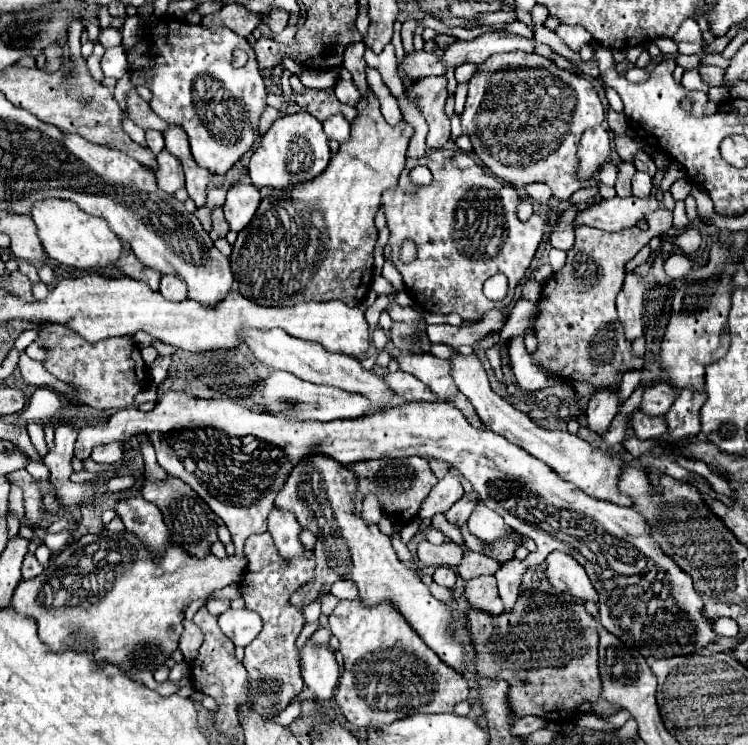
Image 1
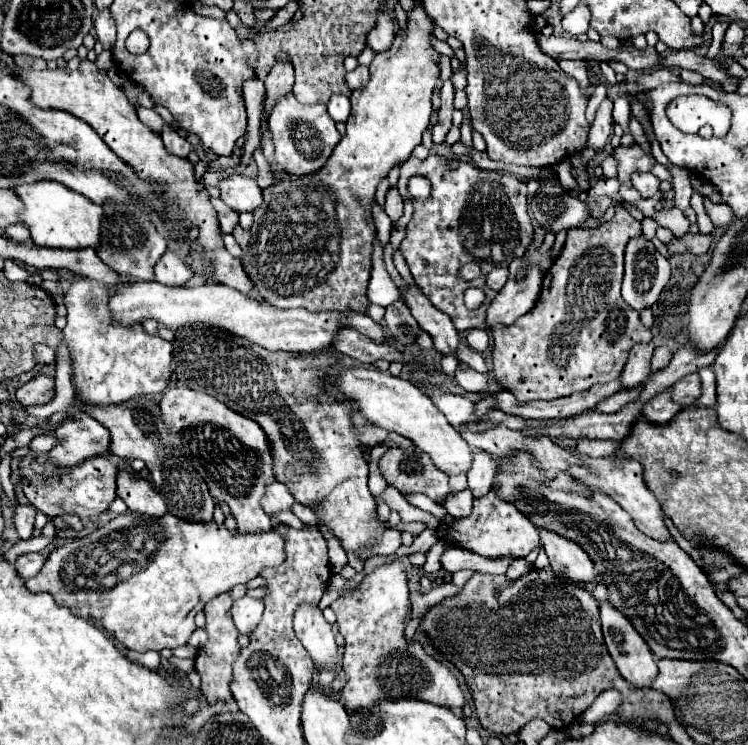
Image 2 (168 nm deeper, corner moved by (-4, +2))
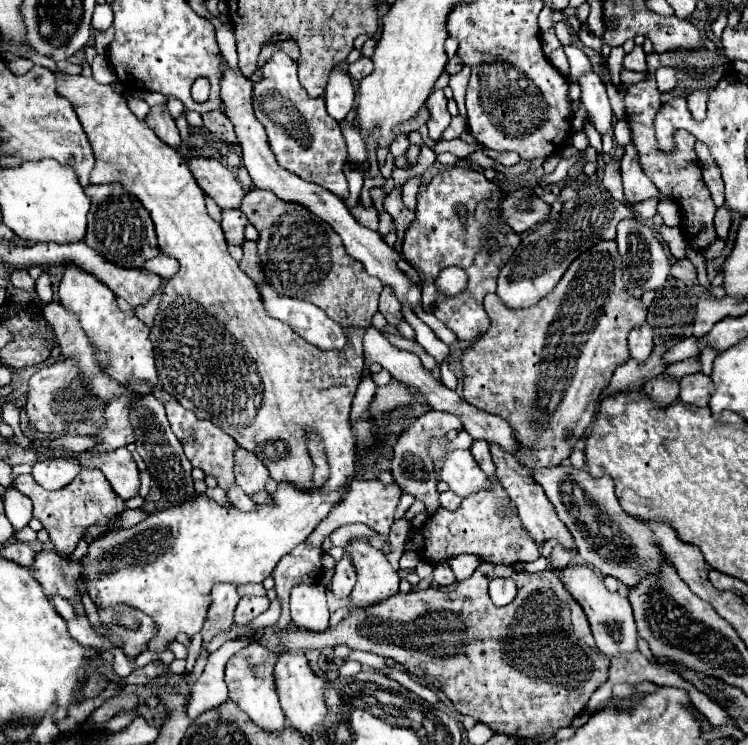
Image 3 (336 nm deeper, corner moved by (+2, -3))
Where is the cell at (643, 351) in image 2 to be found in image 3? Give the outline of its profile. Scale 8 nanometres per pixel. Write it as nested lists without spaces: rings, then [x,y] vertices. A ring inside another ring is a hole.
[[[644,322],[642,326],[636,326],[630,334],[628,334],[628,346],[630,346],[630,354],[636,360],[646,360],[654,348],[654,332],[652,328]]]

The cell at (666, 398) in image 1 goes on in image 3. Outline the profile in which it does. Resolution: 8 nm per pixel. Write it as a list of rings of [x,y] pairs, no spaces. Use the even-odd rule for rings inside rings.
[[[698,372],[684,376],[680,380],[680,400],[686,404],[696,404],[696,406],[708,406],[708,400],[714,392],[714,382],[710,376]]]

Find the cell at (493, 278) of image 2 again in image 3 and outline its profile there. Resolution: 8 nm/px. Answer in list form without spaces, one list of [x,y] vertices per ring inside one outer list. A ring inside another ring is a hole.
[[[604,240],[580,254],[578,260],[570,264],[560,284],[536,306],[512,310],[506,308],[496,294],[488,294],[484,298],[484,308],[492,324],[460,358],[464,382],[462,398],[480,410],[504,418],[512,426],[518,444],[514,456],[522,466],[560,466],[570,458],[578,440],[592,424],[600,394],[610,384],[614,370],[630,358],[628,332],[646,320],[646,306],[642,300],[630,296],[622,282],[616,242]]]

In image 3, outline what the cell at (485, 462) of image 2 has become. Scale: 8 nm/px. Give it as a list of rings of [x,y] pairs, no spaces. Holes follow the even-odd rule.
[[[474,440],[472,446],[470,446],[470,454],[474,456],[474,460],[478,462],[478,466],[480,466],[488,476],[494,474],[494,462],[492,462],[490,448],[488,448],[488,442],[486,442],[486,440]]]

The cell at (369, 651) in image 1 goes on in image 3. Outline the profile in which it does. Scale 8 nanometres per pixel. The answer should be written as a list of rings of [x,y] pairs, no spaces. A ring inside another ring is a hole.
[[[352,538],[344,550],[350,556],[358,576],[358,582],[350,594],[352,608],[364,608],[398,594],[398,572],[386,560],[384,552],[374,548],[368,538]]]

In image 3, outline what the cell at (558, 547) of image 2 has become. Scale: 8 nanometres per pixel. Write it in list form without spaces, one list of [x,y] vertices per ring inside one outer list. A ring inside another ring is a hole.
[[[490,444],[490,452],[492,452],[492,460],[496,464],[496,474],[494,476],[500,482],[500,486],[508,492],[510,500],[516,504],[518,516],[522,520],[522,526],[528,530],[528,534],[538,544],[540,542],[546,542],[546,540],[558,540],[558,544],[562,544],[566,548],[574,548],[572,534],[568,532],[568,528],[564,528],[564,524],[556,516],[556,510],[554,510],[552,502],[546,498],[542,486],[532,478],[532,472],[528,468],[520,466],[518,460],[510,452],[504,452],[504,448],[500,448],[498,444]]]

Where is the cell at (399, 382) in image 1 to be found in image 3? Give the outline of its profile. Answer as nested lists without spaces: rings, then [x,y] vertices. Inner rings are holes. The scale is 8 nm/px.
[[[572,466],[534,470],[532,474],[554,504],[558,518],[574,536],[580,558],[598,572],[620,580],[630,590],[648,574],[658,572],[658,568],[666,562],[662,550],[656,548],[658,540],[654,532],[620,508],[614,494],[614,480],[610,476],[592,478],[586,470],[576,470]]]

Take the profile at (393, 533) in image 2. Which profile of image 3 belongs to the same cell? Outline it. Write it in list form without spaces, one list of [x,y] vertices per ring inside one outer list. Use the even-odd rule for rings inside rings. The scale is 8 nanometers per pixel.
[[[344,556],[338,564],[336,564],[336,574],[332,578],[332,584],[330,584],[330,592],[336,596],[336,598],[348,598],[352,588],[354,588],[354,582],[356,582],[356,572],[352,568],[352,562],[348,560],[348,556]]]

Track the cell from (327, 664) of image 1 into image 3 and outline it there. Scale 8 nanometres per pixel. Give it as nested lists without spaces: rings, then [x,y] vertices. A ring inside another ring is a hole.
[[[296,584],[290,596],[292,622],[296,626],[308,628],[312,632],[322,632],[328,628],[328,604],[326,588],[320,584]]]

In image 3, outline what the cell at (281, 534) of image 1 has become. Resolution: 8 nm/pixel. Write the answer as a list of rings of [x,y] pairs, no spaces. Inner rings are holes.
[[[236,448],[234,478],[236,478],[236,484],[250,496],[258,490],[264,490],[264,484],[270,478],[270,474],[268,474],[268,468],[252,452],[244,448]]]

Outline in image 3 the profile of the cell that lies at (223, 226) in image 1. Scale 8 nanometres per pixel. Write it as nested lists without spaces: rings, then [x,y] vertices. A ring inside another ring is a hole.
[[[244,242],[242,246],[244,250],[244,258],[240,262],[240,268],[254,280],[254,282],[264,282],[264,270],[262,270],[262,264],[258,262],[260,256],[258,256],[258,250],[256,250],[256,242]]]

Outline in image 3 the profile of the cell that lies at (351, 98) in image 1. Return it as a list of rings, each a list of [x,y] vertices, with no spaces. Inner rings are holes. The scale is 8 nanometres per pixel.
[[[362,56],[360,60],[356,60],[354,64],[348,66],[348,74],[350,74],[354,80],[362,80],[362,78],[368,76],[372,70],[374,70],[372,60],[370,60],[370,58],[364,58],[364,56]]]

